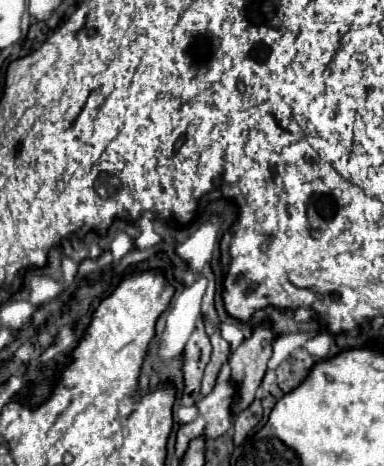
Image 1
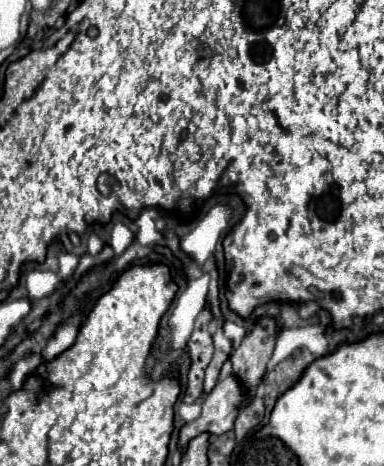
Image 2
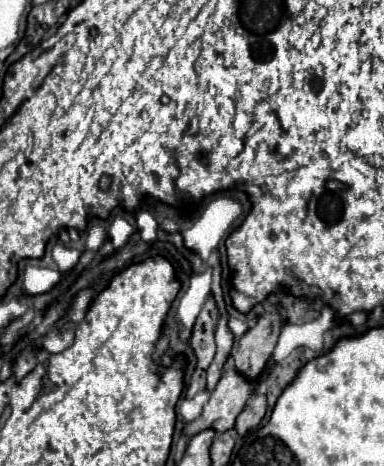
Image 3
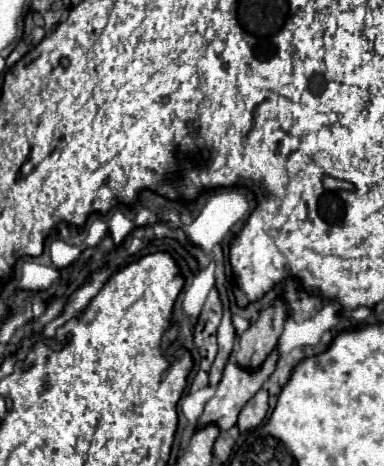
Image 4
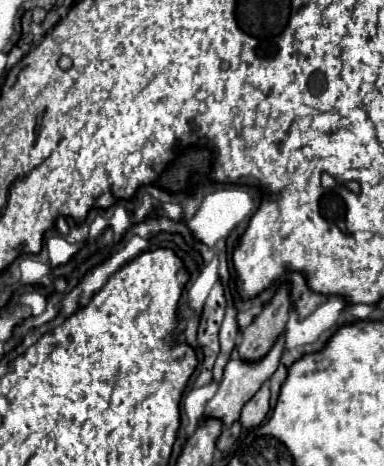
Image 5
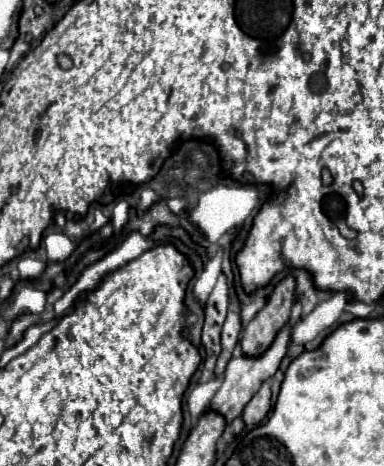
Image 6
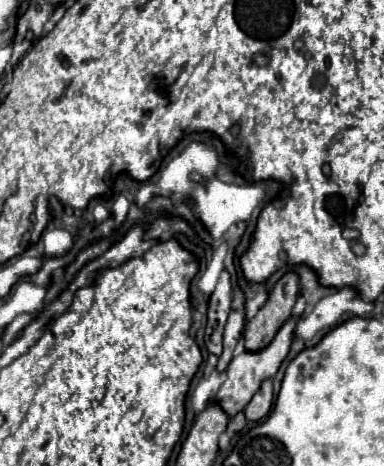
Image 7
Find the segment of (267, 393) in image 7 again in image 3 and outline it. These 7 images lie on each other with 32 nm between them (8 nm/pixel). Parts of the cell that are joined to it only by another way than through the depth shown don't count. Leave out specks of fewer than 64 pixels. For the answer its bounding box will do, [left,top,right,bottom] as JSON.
[236,392,266,436]

